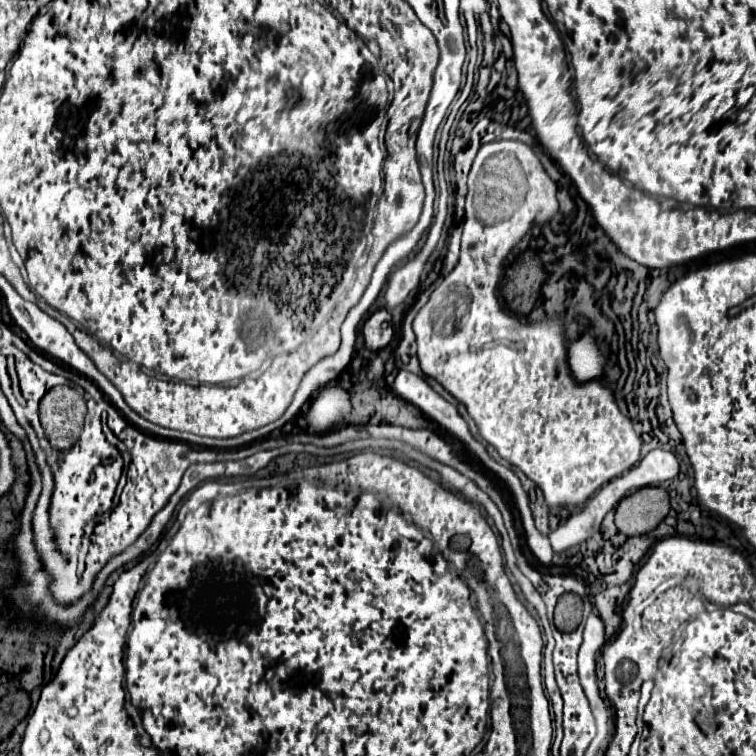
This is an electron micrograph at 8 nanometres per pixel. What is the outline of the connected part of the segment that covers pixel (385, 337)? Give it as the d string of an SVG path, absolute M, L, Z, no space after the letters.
M381 308L377 312L373 312L365 324L363 324L363 340L365 340L365 348L371 352L377 352L381 348L385 348L391 338L393 338L393 328L391 328L391 314Z

